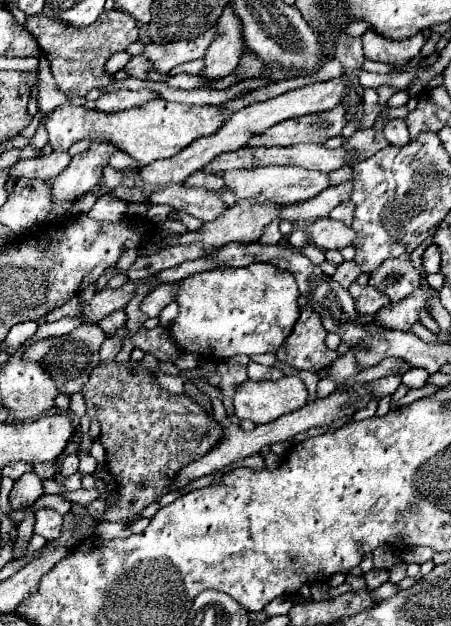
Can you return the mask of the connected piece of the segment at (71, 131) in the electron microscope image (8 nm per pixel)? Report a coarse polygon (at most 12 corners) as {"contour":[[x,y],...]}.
{"contour":[[150,100],[112,114],[62,104],[48,142],[108,142],[142,166],[224,124],[222,106]]}

